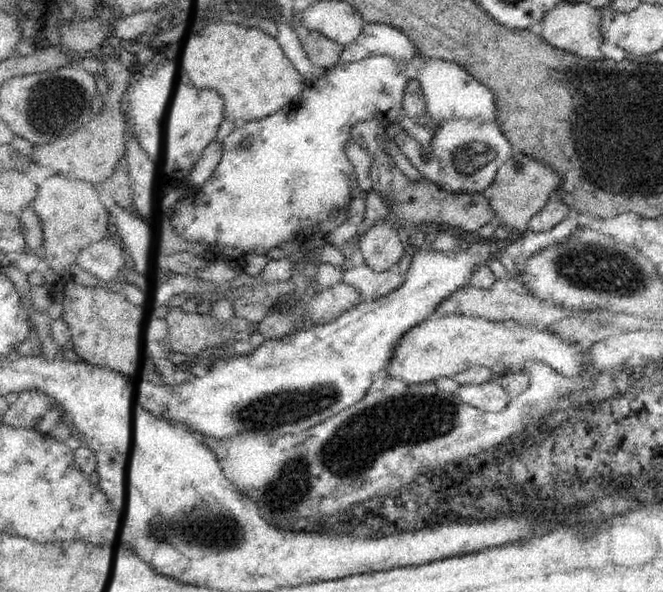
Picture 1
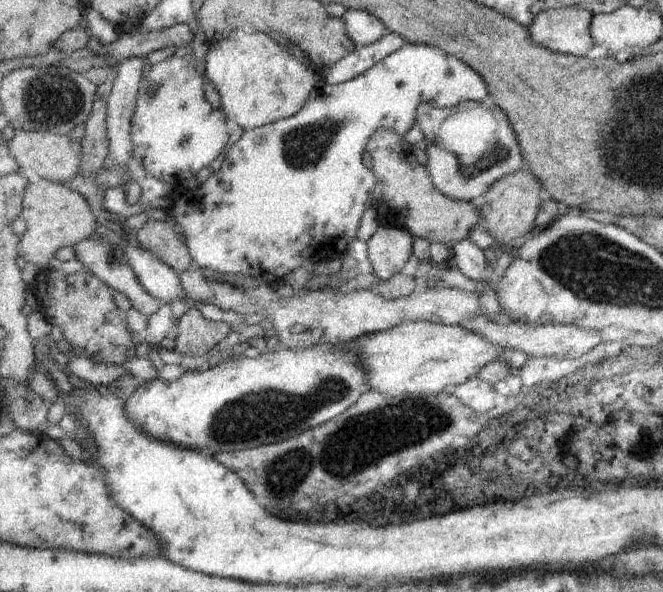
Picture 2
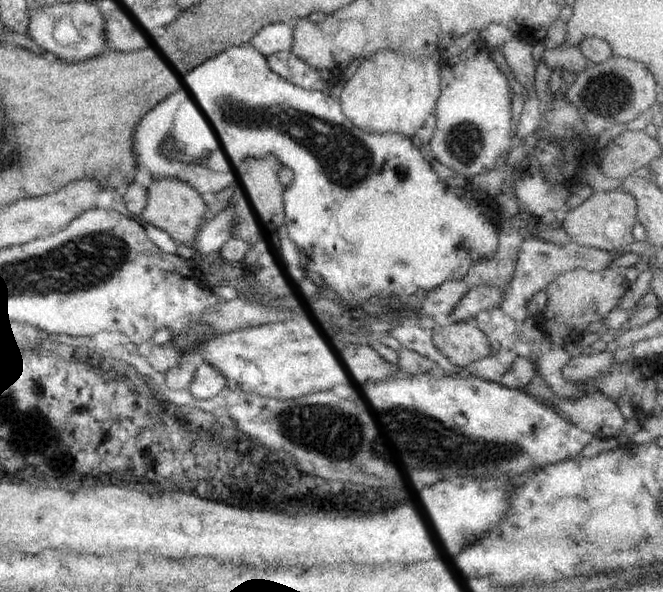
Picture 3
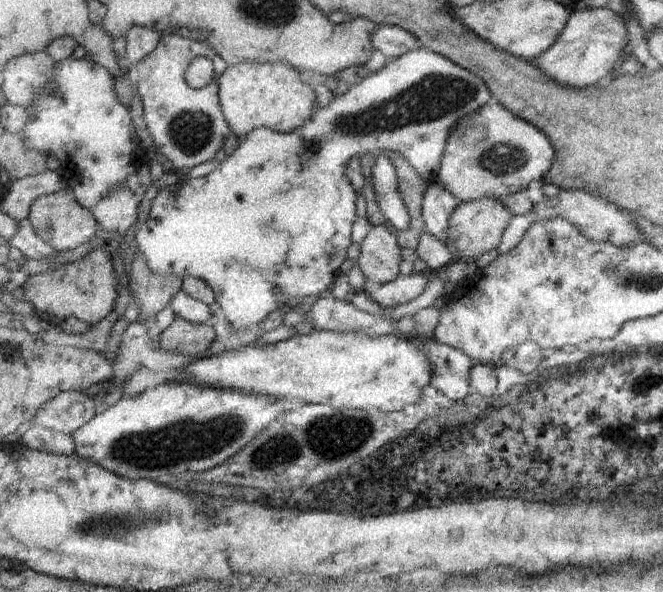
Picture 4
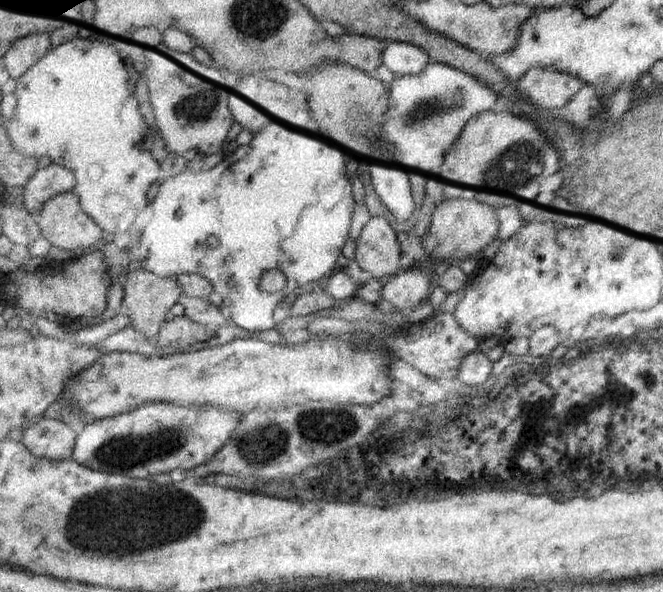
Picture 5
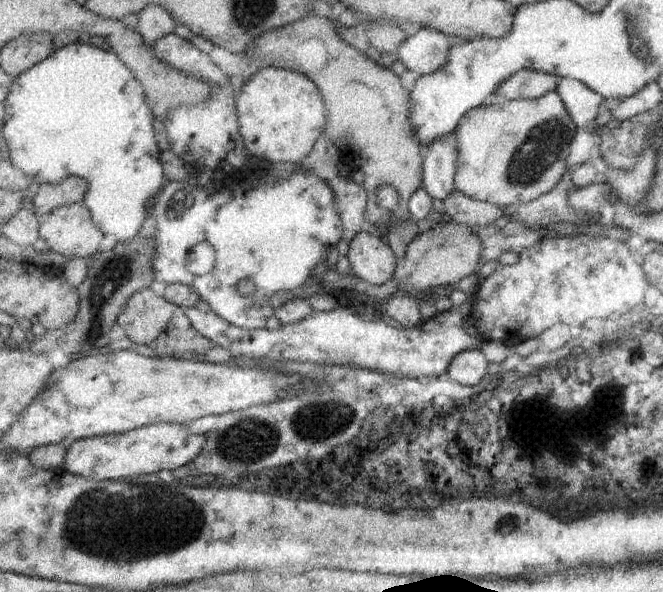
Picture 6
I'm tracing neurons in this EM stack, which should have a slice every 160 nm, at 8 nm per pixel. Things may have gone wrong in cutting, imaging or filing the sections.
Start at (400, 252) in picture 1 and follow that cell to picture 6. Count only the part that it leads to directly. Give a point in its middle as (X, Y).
(371, 259)

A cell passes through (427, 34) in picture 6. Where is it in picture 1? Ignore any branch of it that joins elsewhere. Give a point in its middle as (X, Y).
(339, 19)

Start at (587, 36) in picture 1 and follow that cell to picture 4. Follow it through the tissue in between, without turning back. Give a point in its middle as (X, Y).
(529, 26)

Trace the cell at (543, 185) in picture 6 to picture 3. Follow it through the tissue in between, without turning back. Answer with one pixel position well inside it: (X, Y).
(152, 148)

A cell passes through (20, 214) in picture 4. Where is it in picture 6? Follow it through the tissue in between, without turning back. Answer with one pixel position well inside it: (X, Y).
(51, 196)

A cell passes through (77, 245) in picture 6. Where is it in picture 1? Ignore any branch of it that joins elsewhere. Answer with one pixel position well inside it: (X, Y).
(73, 217)

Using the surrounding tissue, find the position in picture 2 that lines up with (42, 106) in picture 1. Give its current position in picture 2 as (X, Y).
(32, 104)

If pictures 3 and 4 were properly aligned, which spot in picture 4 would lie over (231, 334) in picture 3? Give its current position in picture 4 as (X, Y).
(441, 340)

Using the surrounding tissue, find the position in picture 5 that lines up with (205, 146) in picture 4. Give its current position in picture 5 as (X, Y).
(209, 136)

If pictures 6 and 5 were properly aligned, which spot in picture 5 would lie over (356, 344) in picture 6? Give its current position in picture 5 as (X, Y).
(358, 338)

